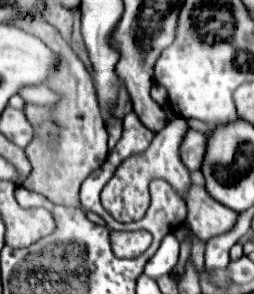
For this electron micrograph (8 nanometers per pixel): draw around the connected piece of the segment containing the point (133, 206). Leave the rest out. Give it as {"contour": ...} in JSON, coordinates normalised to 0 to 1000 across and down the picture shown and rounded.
{"contour":[[[709,395],[677,401],[646,442],[630,442],[583,510],[528,524],[480,551],[480,565],[457,578],[449,605],[409,633],[402,646],[402,701],[469,755],[524,755],[559,745],[591,697],[587,626],[606,605],[638,605],[669,619],[669,633],[709,660],[709,673],[732,673],[756,612],[748,578],[724,565],[709,537],[709,497],[740,449],[740,415]]]}

